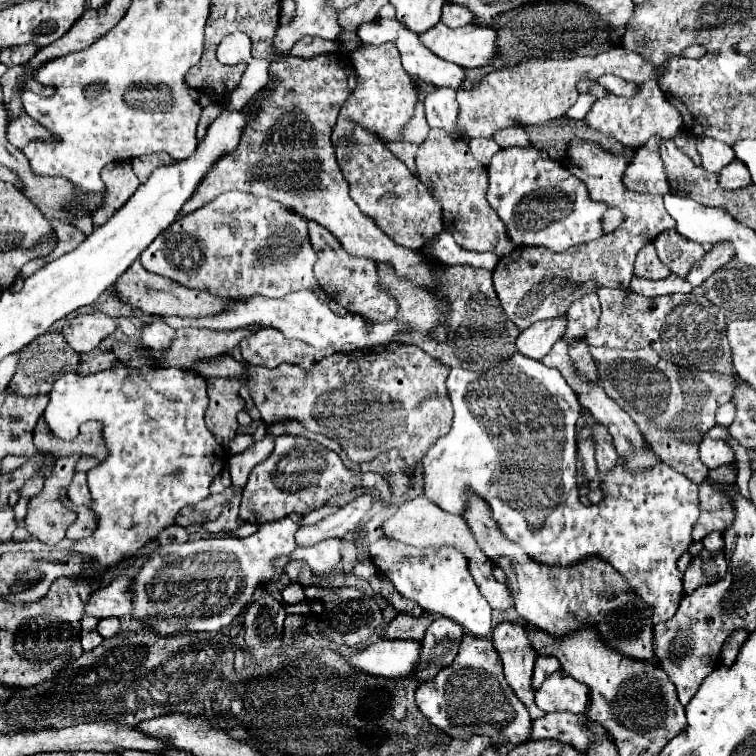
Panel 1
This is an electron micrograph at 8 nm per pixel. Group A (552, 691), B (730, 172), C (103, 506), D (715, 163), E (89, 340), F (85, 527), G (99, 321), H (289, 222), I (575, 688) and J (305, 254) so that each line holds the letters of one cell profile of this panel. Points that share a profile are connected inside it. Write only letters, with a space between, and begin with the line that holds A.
A I
B
C
D
E G
F
H J

